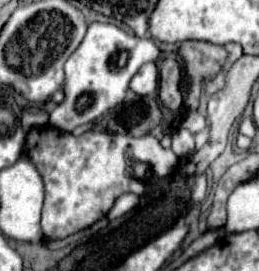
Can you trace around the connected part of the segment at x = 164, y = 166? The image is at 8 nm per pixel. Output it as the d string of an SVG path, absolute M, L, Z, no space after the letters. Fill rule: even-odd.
M51 125L33 129L27 135L23 155L35 163L45 183L41 233L47 239L63 239L91 227L95 221L107 215L115 199L123 193L141 195L147 185L127 173L133 161L151 165L153 181L169 175L179 165L179 157L171 149L163 149L153 135L129 137L129 133L109 135L87 131L75 137L71 133L61 133Z

